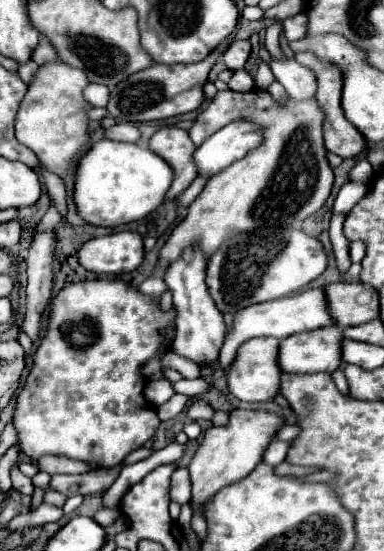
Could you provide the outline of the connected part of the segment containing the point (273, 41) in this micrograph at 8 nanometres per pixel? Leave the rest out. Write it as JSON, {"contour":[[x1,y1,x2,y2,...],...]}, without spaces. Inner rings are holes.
{"contour":[[276,21,267,28,265,35,265,47,269,53,271,53,271,56,276,59,286,58,279,46,279,37,281,31,282,25,280,22]]}

